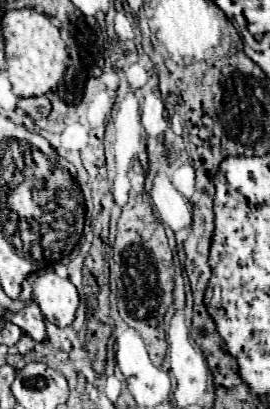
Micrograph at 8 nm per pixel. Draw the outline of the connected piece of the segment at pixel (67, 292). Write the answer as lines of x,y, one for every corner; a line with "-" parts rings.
49,269
37,271
33,281
33,299
47,321
57,327
67,327
73,323
79,295
69,279
63,279

